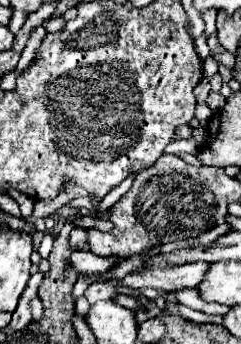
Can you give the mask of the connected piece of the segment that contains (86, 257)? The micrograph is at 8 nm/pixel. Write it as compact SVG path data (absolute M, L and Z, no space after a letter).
M78 249L72 253L72 265L76 271L88 271L88 273L102 273L108 269L114 269L114 265L120 261L120 257L98 257L90 253L88 249Z

